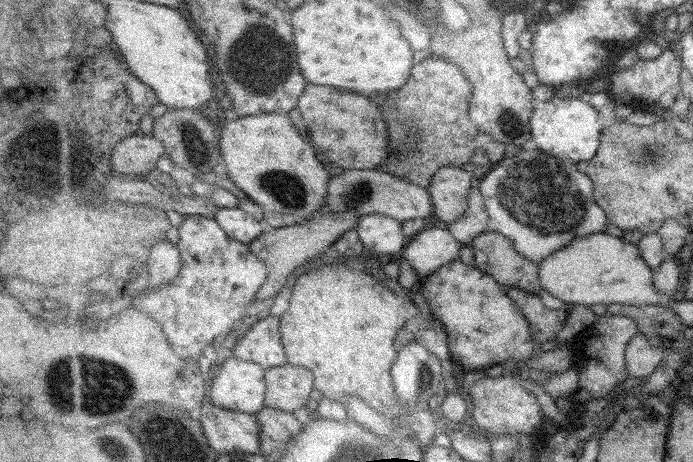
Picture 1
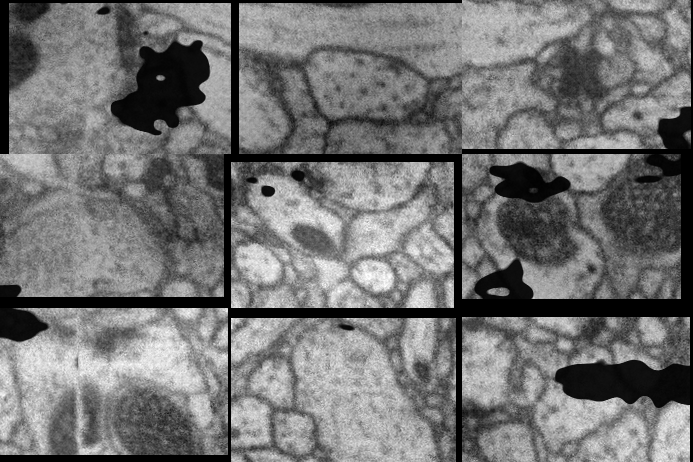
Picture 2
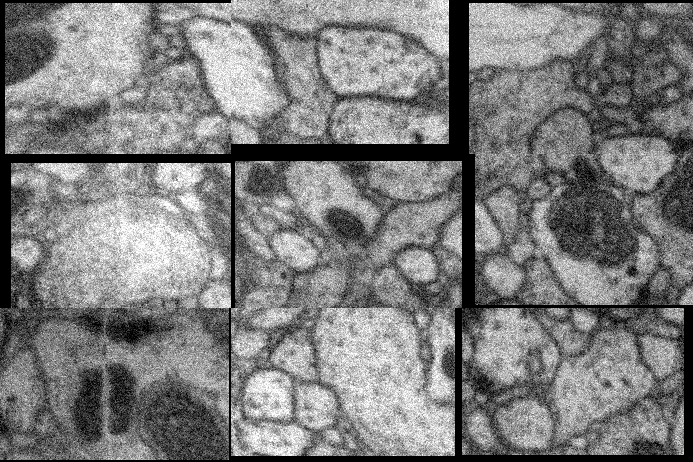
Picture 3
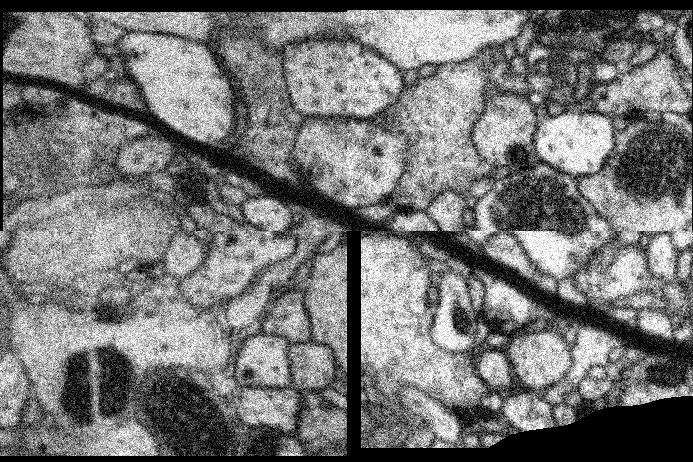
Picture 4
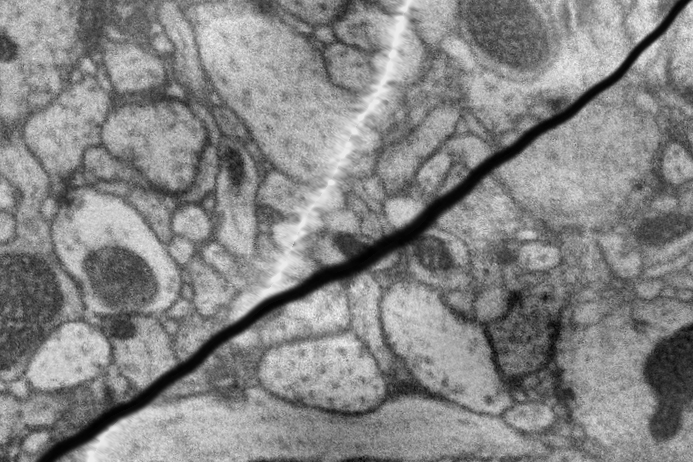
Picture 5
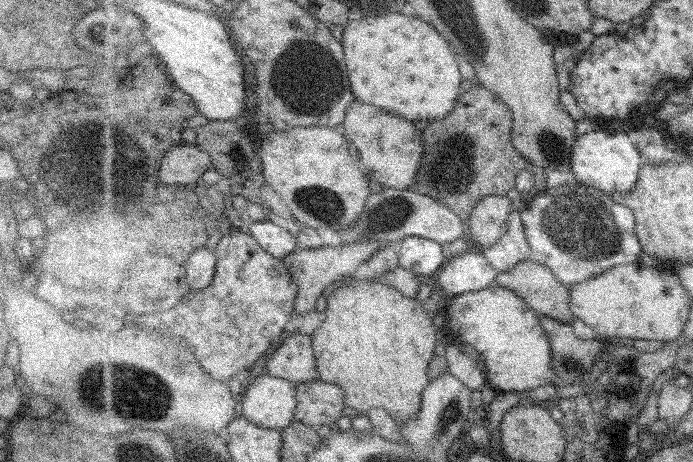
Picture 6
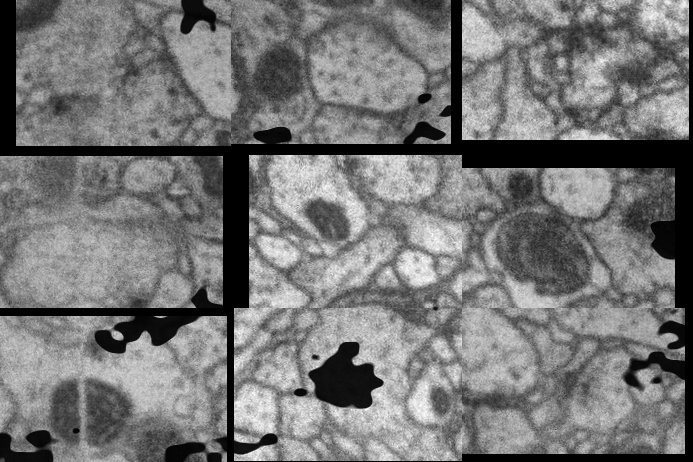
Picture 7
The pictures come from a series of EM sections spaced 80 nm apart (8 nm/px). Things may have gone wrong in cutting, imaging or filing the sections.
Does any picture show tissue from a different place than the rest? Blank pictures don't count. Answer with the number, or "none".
none

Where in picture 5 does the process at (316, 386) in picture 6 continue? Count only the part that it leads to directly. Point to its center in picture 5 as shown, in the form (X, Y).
(346, 67)

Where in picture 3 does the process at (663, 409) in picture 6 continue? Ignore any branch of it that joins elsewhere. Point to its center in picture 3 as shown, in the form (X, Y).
(662, 355)

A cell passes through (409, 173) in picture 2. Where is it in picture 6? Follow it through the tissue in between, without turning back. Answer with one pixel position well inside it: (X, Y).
(391, 148)

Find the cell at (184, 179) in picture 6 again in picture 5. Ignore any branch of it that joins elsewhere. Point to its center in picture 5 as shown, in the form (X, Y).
(534, 256)

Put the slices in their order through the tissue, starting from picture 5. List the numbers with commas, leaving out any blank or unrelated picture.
5, 2, 3, 4, 7, 1, 6

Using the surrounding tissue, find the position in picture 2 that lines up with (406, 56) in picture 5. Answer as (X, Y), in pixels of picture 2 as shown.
(245, 421)

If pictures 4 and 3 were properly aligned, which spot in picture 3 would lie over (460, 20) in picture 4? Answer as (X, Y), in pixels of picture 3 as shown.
(524, 29)

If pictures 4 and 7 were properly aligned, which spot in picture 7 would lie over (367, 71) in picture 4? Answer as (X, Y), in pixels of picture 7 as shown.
(390, 69)

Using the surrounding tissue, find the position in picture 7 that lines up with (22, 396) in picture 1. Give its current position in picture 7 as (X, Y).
(28, 416)

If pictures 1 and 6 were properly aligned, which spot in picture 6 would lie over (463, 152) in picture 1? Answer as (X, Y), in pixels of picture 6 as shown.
(506, 179)

